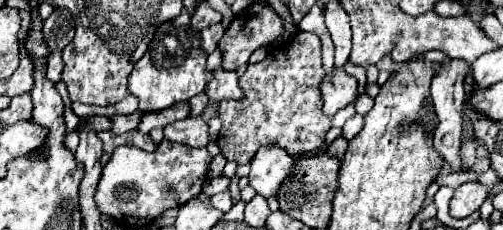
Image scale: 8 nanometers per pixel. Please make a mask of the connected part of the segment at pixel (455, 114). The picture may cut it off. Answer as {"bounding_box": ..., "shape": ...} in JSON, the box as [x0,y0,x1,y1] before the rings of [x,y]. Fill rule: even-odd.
{"bounding_box":[431,58,471,170],"shape":[[[461,58],[449,60],[449,64],[439,64],[439,70],[435,78],[431,80],[431,100],[433,108],[437,112],[439,124],[433,136],[433,146],[435,150],[451,164],[451,170],[463,170],[461,168],[461,158],[459,158],[459,146],[461,146],[461,126],[463,126],[463,102],[465,102],[465,78],[471,74],[471,64],[463,62]]]}

